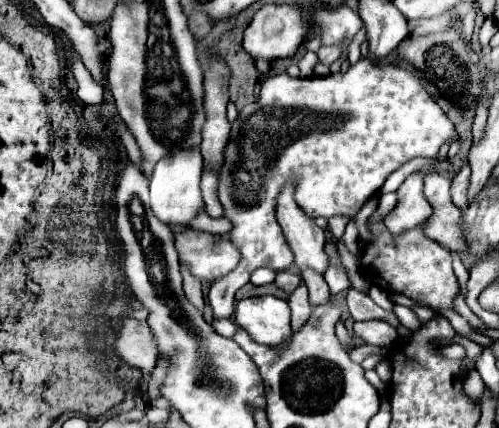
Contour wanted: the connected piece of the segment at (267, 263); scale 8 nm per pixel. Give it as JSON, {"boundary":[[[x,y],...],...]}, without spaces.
{"boundary":[[[360,58],[360,62],[350,66],[346,74],[338,72],[322,78],[292,78],[288,74],[278,74],[268,78],[262,84],[258,100],[244,106],[232,124],[226,160],[220,168],[218,196],[224,206],[224,216],[234,224],[234,230],[226,236],[240,250],[242,258],[238,268],[216,280],[208,292],[208,304],[214,312],[214,318],[220,320],[234,314],[234,294],[248,282],[256,268],[282,272],[294,262],[294,254],[282,236],[282,228],[278,226],[274,212],[278,190],[286,180],[296,178],[296,202],[310,218],[354,218],[364,202],[382,188],[394,170],[416,156],[430,158],[440,150],[442,144],[452,144],[456,140],[458,134],[454,124],[444,116],[444,112],[408,66],[374,64],[366,58]]]}

